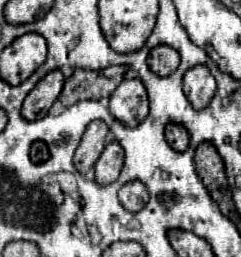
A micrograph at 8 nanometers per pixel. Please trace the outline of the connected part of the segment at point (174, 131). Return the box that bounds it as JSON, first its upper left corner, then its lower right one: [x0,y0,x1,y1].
[166,124,190,152]

